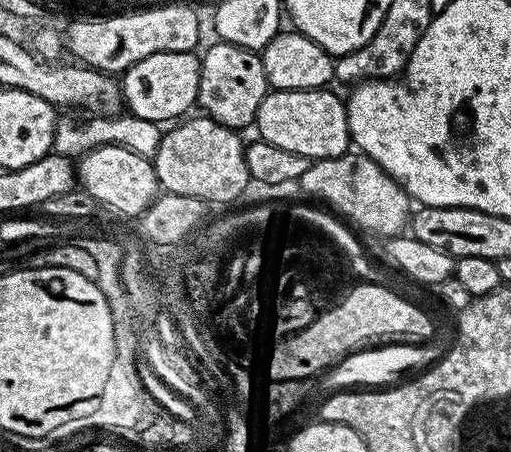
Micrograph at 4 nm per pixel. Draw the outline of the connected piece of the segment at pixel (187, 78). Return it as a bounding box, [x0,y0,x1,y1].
[119,52,201,124]

